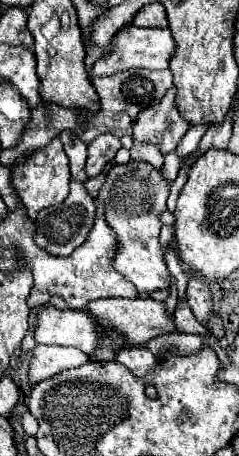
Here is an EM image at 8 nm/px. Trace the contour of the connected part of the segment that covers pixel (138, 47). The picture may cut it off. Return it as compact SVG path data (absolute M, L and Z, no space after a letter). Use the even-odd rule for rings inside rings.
M127 26L127 28L119 30L113 36L111 46L113 48L107 52L107 56L99 58L91 66L91 72L89 72L91 78L93 76L111 76L115 72L129 70L129 68L163 70L163 68L169 68L169 58L171 58L171 52L175 50L173 36L171 36L169 28L137 28L137 26Z

